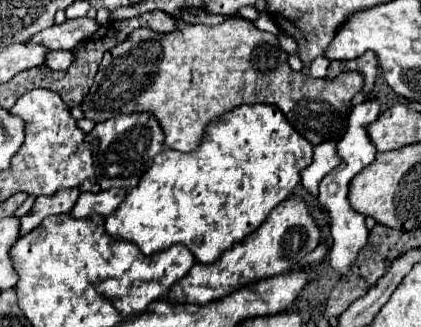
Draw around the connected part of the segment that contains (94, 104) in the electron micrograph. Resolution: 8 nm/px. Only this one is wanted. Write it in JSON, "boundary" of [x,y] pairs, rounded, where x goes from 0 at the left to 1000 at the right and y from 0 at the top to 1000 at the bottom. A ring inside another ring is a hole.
{"boundary":[[[542,49],[527,73],[513,73],[513,80],[485,80],[485,73],[470,73],[470,80],[437,80],[432,92],[418,86],[399,104],[380,104],[380,98],[366,98],[366,92],[352,92],[352,86],[328,86],[318,92],[290,135],[271,141],[266,153],[257,153],[247,165],[247,183],[238,196],[238,214],[228,226],[228,245],[223,245],[223,269],[214,275],[214,287],[200,300],[195,312],[195,330],[200,330],[200,355],[223,367],[223,373],[247,373],[257,361],[271,361],[280,349],[309,349],[309,343],[361,343],[385,391],[390,391],[390,410],[394,410],[394,446],[409,453],[409,459],[428,459],[428,465],[456,465],[470,453],[470,440],[485,428],[485,410],[489,410],[489,391],[499,373],[508,373],[513,361],[532,355],[537,343],[546,343],[551,330],[570,324],[570,318],[608,318],[608,312],[627,312],[627,318],[646,318],[646,324],[660,324],[675,355],[684,361],[684,373],[741,440],[741,446],[755,446],[760,434],[774,434],[774,428],[793,428],[803,416],[812,416],[817,404],[817,373],[822,373],[822,355],[827,343],[836,336],[836,300],[865,269],[865,232],[855,220],[817,220],[808,232],[798,232],[793,245],[784,239],[741,239],[736,226],[727,220],[703,220],[689,208],[684,196],[684,171],[679,159],[660,141],[660,116],[641,98],[622,98],[603,80],[599,61],[584,61],[575,49]]]}

